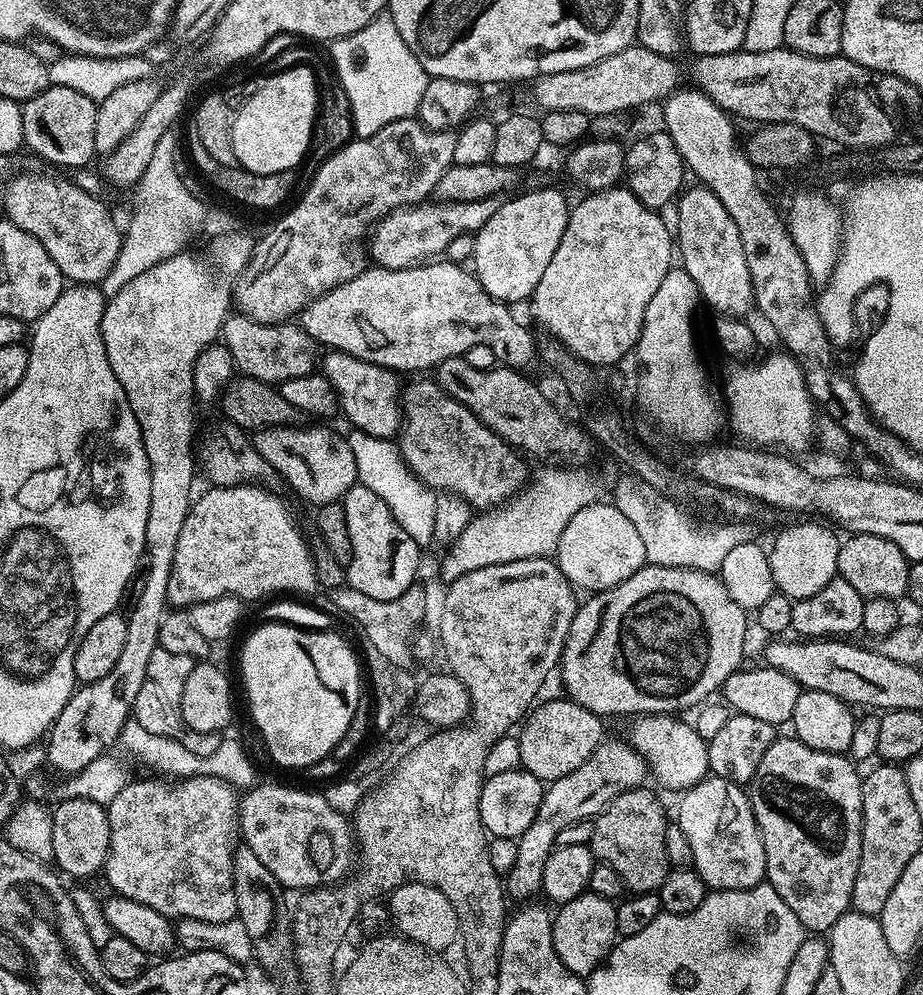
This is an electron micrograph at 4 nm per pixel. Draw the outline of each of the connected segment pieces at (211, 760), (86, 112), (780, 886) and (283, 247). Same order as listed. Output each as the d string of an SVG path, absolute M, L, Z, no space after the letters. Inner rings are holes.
M130 718L120 731L119 743L124 743L125 748L133 752L144 763L150 764L154 769L166 772L170 778L187 778L190 776L209 776L218 780L224 780L237 790L247 790L257 783L256 768L248 757L248 752L236 740L221 739L218 750L214 754L194 754L182 746L174 738L166 738L162 734L150 734L135 718Z
M51 85L42 94L23 101L22 134L27 151L49 160L52 164L61 164L64 168L80 170L97 155L94 144L94 120L97 101L91 100L70 86Z
M778 738L772 743L770 750L766 750L766 754L762 754L762 762L758 762L758 770L750 785L752 813L756 816L756 825L760 831L762 846L766 850L767 883L772 884L774 890L778 890L782 902L786 902L786 906L790 906L790 910L794 910L798 922L802 922L805 930L812 934L827 933L834 926L834 922L838 922L838 918L842 918L842 914L852 908L852 891L854 890L854 878L858 874L858 858L862 850L862 822L864 821L864 811L862 810L864 799L860 789L862 776L861 773L856 773L855 767L857 765L847 755L814 750L795 738L789 738L789 740Z
M409 118L399 120L398 122L390 122L390 126L382 126L382 130L378 130L378 134L373 136L365 136L363 138L353 138L348 141L344 147L327 160L319 165L320 168L312 176L312 181L308 184L308 189L300 196L300 201L293 206L292 212L288 212L261 240L255 241L252 256L248 259L248 265L244 271L240 273L234 284L234 304L238 309L239 315L248 317L249 320L255 320L257 324L283 324L291 321L293 318L299 317L308 305L316 301L319 296L326 294L330 290L334 290L338 286L342 286L346 282L350 282L360 272L364 271L366 261L366 242L364 246L364 235L368 232L368 227L379 225L385 217L389 217L392 213L399 212L400 209L417 204L425 203L435 193L438 182L442 178L442 174L447 168L453 165L454 158L454 142L456 141L456 132L435 132L432 128L427 128L425 124L420 123L419 119Z

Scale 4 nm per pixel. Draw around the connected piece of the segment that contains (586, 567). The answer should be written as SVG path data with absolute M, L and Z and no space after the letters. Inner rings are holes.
M597 502L578 510L559 538L554 559L573 587L584 588L586 592L604 591L620 585L647 565L639 533L612 502Z

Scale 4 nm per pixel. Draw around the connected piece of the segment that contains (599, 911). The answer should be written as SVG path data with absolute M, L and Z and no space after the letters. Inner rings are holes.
M586 891L578 898L559 905L552 916L554 935L552 945L566 970L575 976L587 978L592 971L608 957L612 947L617 944L616 904L598 894Z

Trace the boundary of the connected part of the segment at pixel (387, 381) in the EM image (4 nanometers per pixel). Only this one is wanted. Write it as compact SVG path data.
M332 350L327 355L328 357L325 360L323 357L322 360L322 375L334 386L339 411L342 416L344 412L345 418L350 422L349 425L380 439L395 437L402 428L402 404L398 399L398 393L402 388L401 377L391 368L383 368L362 358L354 358L348 352Z

